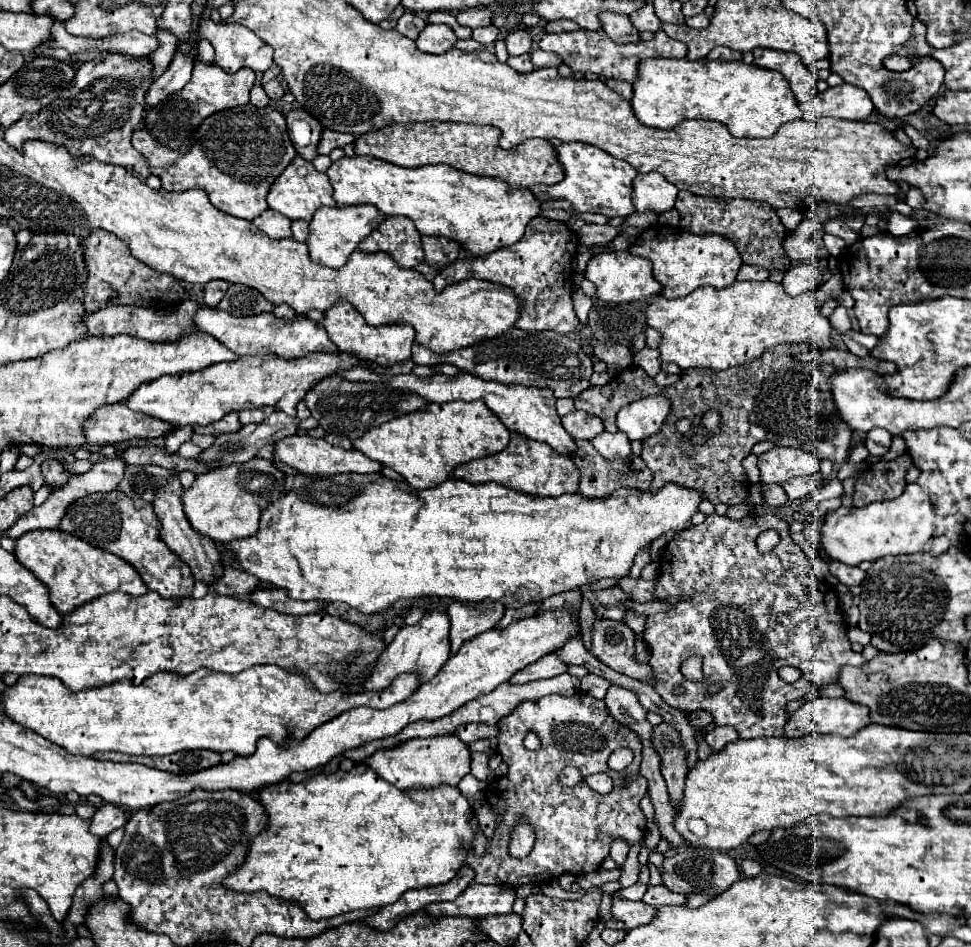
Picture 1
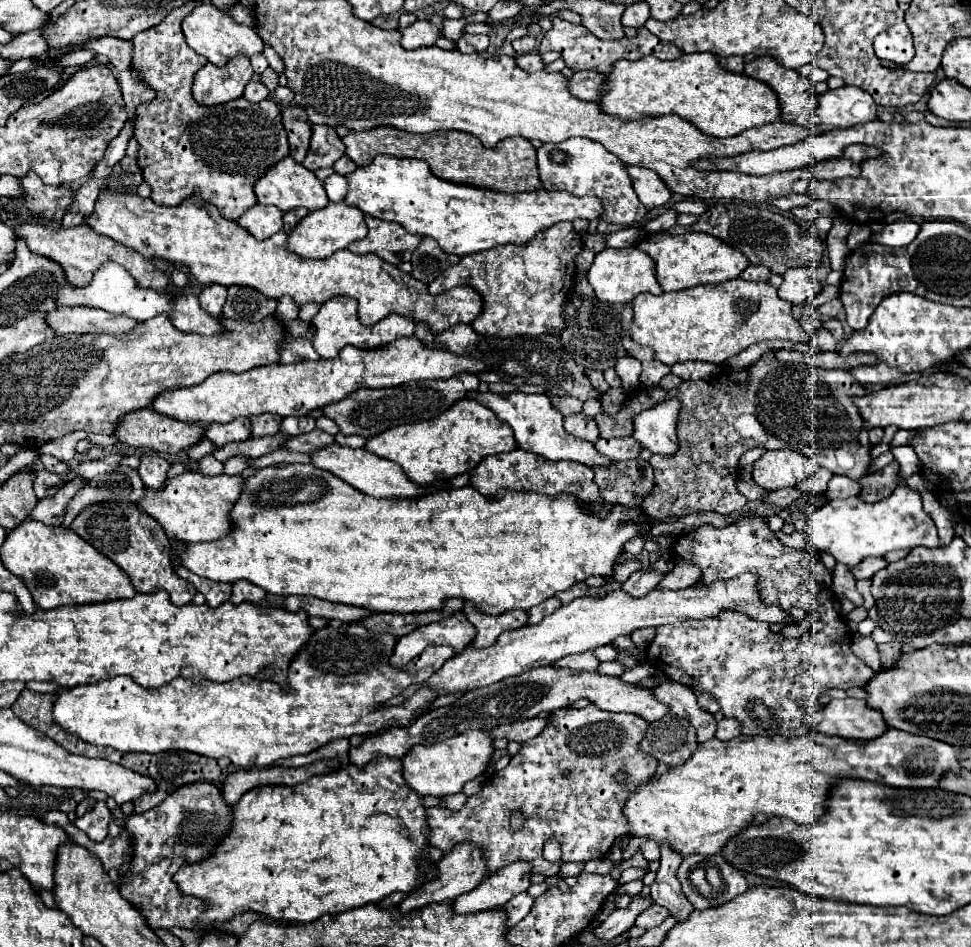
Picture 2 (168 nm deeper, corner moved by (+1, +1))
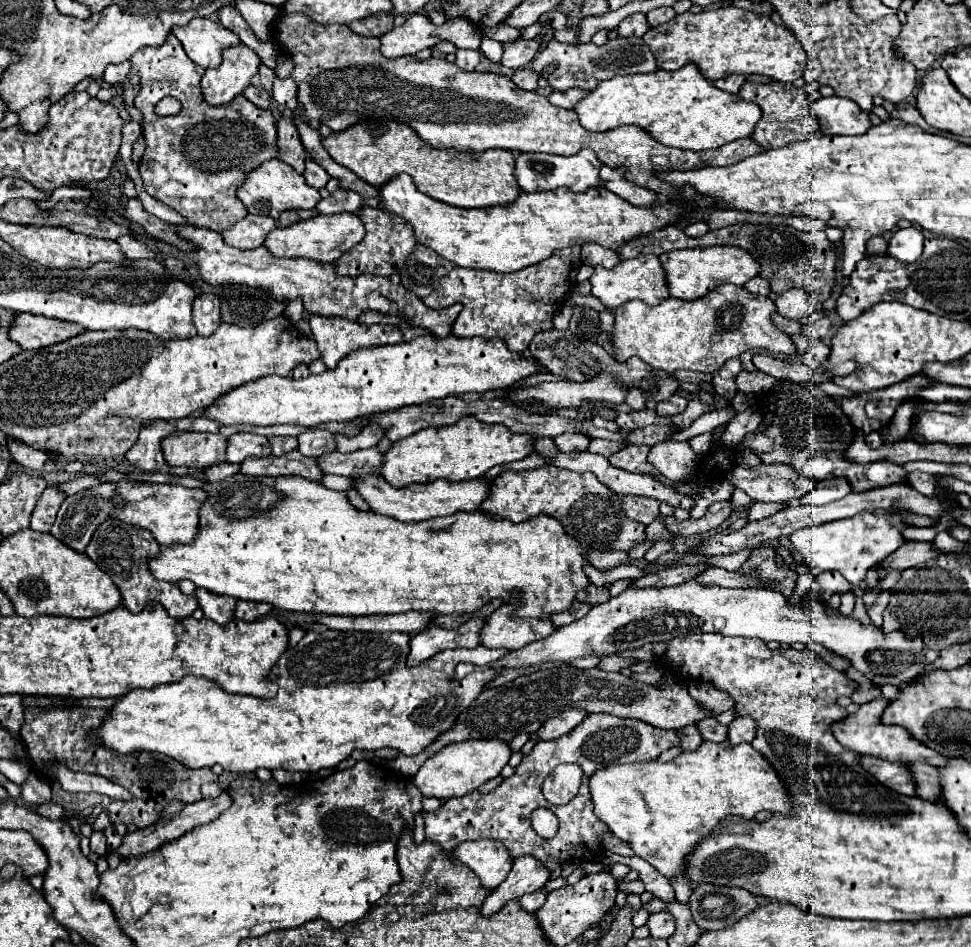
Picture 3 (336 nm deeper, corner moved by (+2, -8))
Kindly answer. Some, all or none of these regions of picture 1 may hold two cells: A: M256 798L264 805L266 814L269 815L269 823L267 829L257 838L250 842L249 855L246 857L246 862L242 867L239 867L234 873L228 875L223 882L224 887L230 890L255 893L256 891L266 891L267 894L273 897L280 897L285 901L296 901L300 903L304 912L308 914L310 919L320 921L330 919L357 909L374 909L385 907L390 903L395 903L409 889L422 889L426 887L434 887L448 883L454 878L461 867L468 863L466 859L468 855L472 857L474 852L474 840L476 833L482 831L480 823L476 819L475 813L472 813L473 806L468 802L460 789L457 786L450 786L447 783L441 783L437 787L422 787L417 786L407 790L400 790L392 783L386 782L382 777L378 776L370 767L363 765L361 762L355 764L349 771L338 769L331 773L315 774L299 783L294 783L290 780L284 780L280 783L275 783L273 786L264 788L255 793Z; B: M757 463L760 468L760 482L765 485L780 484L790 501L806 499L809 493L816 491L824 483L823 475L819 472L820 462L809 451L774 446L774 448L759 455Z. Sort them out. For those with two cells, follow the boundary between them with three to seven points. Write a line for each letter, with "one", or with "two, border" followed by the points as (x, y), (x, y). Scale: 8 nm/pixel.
A: one
B: two, border (819, 472), (793, 476), (780, 484)

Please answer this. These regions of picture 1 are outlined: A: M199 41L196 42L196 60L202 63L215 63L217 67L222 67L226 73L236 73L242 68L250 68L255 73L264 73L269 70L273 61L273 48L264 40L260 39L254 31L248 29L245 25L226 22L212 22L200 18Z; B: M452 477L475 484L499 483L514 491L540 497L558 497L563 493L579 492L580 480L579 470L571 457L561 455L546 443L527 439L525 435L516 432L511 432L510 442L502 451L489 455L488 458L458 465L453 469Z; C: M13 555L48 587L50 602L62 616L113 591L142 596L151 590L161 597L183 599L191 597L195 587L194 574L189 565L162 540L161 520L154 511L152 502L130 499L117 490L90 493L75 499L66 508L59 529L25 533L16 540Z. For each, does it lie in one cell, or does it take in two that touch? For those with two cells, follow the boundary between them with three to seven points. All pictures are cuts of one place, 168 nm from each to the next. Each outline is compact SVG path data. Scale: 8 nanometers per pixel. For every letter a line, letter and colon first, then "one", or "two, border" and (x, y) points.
A: two, border (199, 38), (205, 38), (213, 47), (214, 62)
B: one
C: two, border (59, 528), (98, 548), (117, 554), (126, 560), (149, 589)

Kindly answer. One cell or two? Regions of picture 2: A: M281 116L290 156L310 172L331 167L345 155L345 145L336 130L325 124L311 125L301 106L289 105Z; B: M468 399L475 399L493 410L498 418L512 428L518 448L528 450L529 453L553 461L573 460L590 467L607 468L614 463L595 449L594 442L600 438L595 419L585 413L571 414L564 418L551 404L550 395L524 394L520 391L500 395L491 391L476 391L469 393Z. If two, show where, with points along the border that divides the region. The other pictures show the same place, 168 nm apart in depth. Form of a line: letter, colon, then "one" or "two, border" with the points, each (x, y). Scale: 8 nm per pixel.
A: two, border (311, 125), (309, 144), (306, 156), (302, 162)
B: two, border (564, 418), (563, 427), (567, 433), (593, 443)

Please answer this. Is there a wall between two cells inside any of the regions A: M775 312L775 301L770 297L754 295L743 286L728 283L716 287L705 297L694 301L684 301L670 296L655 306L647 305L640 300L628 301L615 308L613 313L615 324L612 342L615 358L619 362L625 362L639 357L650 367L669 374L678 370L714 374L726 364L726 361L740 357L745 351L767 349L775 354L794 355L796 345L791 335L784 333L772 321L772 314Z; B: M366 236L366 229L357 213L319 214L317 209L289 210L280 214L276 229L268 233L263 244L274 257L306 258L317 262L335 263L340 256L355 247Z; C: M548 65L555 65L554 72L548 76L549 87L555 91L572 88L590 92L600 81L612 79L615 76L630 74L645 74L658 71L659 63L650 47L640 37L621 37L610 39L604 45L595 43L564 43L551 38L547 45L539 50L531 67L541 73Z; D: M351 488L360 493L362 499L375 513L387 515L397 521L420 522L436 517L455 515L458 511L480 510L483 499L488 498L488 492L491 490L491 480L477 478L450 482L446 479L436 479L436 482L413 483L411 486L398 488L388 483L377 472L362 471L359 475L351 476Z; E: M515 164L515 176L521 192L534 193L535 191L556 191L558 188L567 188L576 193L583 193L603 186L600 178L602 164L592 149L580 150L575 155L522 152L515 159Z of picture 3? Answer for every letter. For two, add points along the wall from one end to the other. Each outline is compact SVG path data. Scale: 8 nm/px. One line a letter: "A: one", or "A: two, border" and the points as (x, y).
A: one
B: two, border (318, 214), (298, 220), (288, 226), (277, 226)
C: one
D: one
E: one

